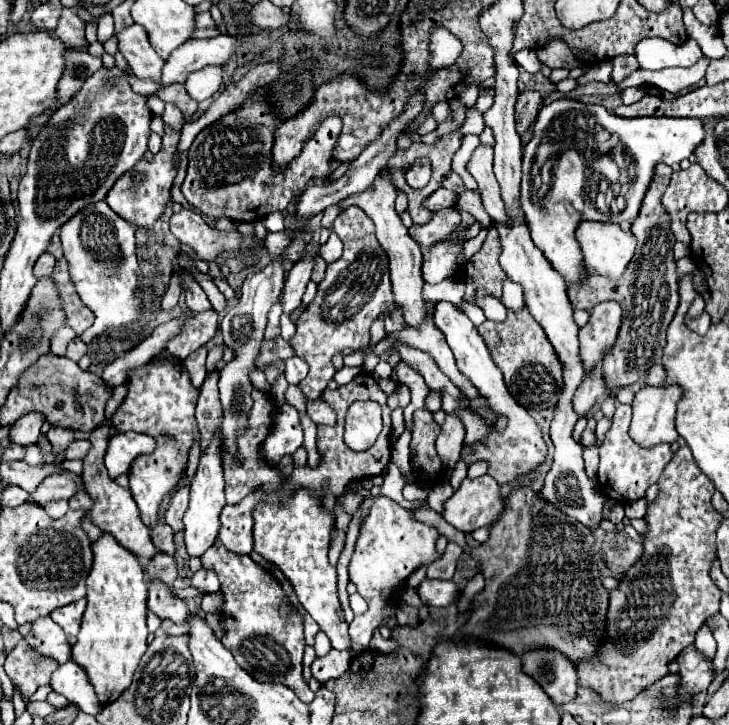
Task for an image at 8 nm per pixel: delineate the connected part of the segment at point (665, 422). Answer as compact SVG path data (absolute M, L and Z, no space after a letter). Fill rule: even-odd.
M679 384L641 386L633 400L633 422L629 434L637 444L649 448L659 442L675 442L675 410L683 398Z

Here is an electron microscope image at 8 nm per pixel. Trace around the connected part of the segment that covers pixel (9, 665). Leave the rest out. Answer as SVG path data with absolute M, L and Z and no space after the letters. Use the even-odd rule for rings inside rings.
M21 640L7 654L7 660L5 660L5 672L9 674L11 682L17 686L23 702L29 702L29 698L35 694L39 686L49 684L51 674L57 668L59 668L57 660L41 656L25 640Z

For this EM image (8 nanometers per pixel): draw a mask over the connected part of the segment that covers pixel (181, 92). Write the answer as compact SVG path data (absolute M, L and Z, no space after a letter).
M169 84L169 86L163 86L159 92L157 92L157 96L163 100L163 102L171 102L171 104L175 104L177 108L191 108L193 106L193 98L187 94L187 90L185 90L185 86L183 84Z

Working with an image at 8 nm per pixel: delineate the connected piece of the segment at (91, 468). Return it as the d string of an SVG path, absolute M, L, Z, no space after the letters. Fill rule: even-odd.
M101 424L101 426L97 426L93 432L89 432L89 434L91 434L91 436L89 436L89 440L91 440L91 450L89 450L87 456L83 458L83 474L81 474L83 484L87 486L87 492L89 492L93 498L97 498L97 504L93 506L93 512L91 512L89 516L91 516L91 520L93 520L95 526L99 526L99 528L105 530L105 532L111 532L121 546L125 546L127 550L131 550L133 554L137 554L137 556L143 558L143 560L151 560L151 558L153 558L153 552L155 552L155 546L153 546L153 542L151 542L151 538L149 538L149 528L145 528L141 516L139 516L139 508L137 508L137 504L133 502L133 496L131 496L129 488L119 486L119 484L115 482L115 478L111 478L111 476L107 474L107 468L105 468L105 464L103 464L105 450L107 450L107 446L109 446L111 432L113 432L113 428L111 428L109 424Z

